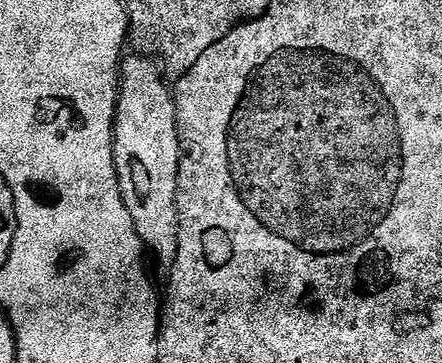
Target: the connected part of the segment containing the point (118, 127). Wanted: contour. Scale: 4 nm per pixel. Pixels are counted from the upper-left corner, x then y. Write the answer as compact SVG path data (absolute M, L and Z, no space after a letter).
M131 54L122 61L119 70L120 90L115 101L115 122L113 125L113 147L115 149L115 173L119 179L119 189L121 190L121 198L125 202L125 210L129 210L129 214L133 218L133 222L137 226L137 234L142 238L148 253L156 252L159 256L167 256L173 258L177 254L177 246L179 245L179 211L175 209L175 199L177 198L177 178L179 177L179 127L175 121L175 97L170 87L166 88L162 84L165 76L161 71L160 65L154 59L148 58L142 54Z

